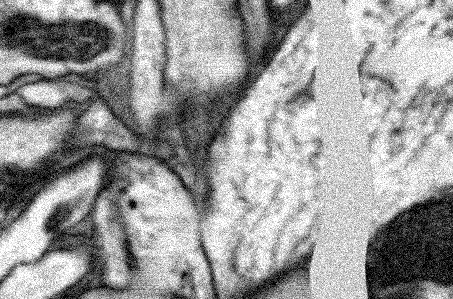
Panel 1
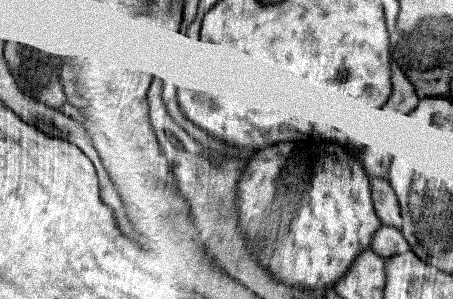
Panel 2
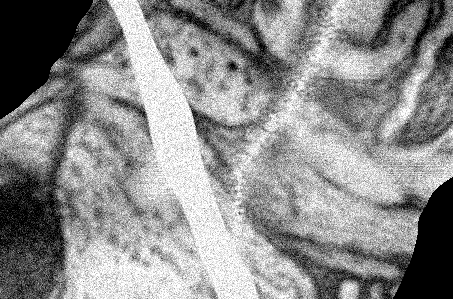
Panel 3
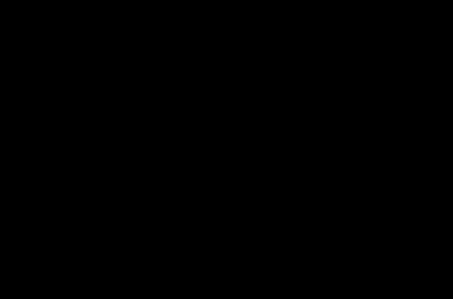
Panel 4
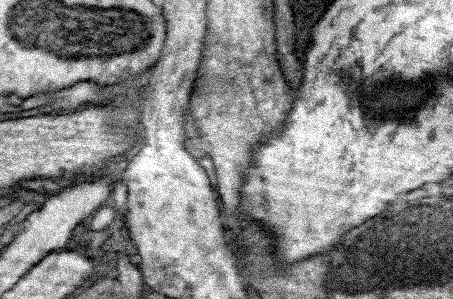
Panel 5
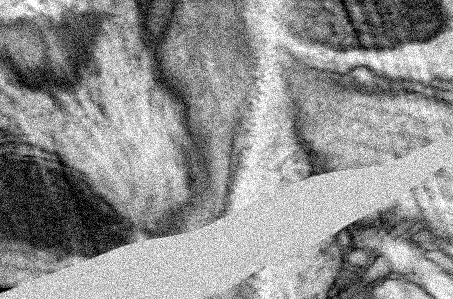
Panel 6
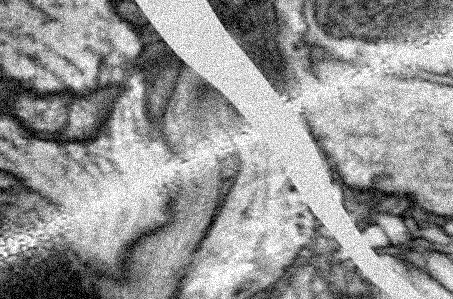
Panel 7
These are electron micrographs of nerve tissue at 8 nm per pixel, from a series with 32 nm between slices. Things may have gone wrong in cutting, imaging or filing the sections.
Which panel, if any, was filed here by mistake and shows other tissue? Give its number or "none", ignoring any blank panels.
2

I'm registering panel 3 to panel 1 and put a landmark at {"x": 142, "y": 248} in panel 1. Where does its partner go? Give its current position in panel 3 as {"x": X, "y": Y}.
{"x": 188, "y": 33}

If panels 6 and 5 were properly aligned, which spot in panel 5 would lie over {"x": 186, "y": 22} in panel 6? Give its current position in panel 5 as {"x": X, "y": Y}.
{"x": 264, "y": 74}

